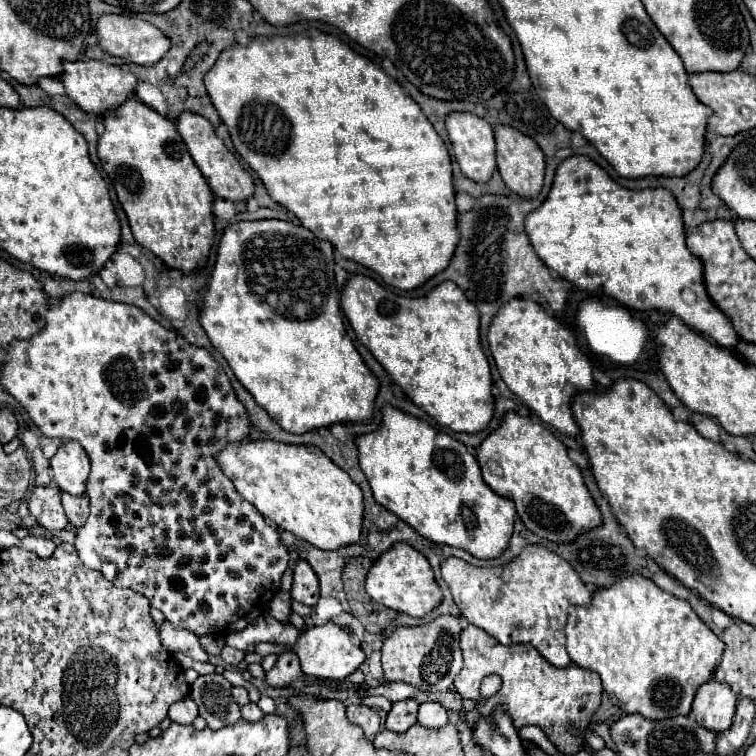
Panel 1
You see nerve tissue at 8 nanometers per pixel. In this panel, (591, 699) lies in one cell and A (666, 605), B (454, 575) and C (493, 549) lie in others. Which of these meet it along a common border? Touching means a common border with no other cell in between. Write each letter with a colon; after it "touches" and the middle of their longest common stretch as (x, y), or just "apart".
A: touches (593, 671)
B: touches (518, 643)
C: apart

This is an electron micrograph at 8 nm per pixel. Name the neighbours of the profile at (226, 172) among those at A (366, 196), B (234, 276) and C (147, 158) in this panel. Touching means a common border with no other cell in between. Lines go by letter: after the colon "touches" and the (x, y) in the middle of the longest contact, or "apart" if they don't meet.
A: touches (238, 157)
B: apart
C: touches (193, 160)

